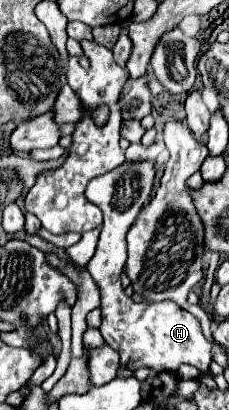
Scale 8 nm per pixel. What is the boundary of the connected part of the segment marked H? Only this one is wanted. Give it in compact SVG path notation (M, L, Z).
M124 162L114 170L94 178L86 188L86 198L96 204L104 214L104 224L98 240L94 258L88 264L88 272L102 294L102 326L100 332L108 346L116 348L122 360L122 368L142 368L150 366L158 372L172 370L178 372L182 364L192 364L198 370L208 370L212 362L212 342L204 338L200 322L180 308L176 302L152 302L136 304L122 288L120 272L128 258L126 252L126 232L134 224L142 206L150 200L154 188L156 168L154 162Z

